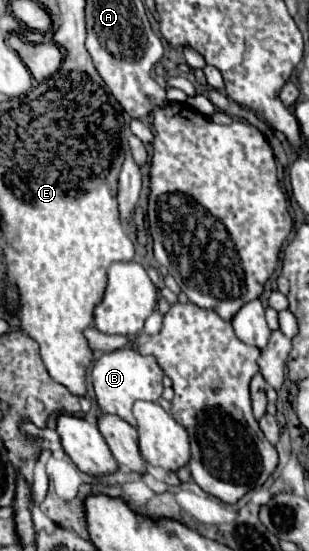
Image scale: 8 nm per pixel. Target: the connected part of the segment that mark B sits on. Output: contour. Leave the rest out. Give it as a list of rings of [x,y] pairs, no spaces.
[[[122,348],[122,350],[114,350],[114,352],[100,356],[92,370],[94,394],[96,394],[100,412],[114,414],[114,416],[126,420],[128,424],[136,426],[136,420],[132,416],[132,404],[136,400],[144,400],[160,404],[172,416],[168,408],[170,403],[162,397],[162,378],[164,378],[164,372],[156,364],[156,360],[152,356],[138,354],[134,348]]]

